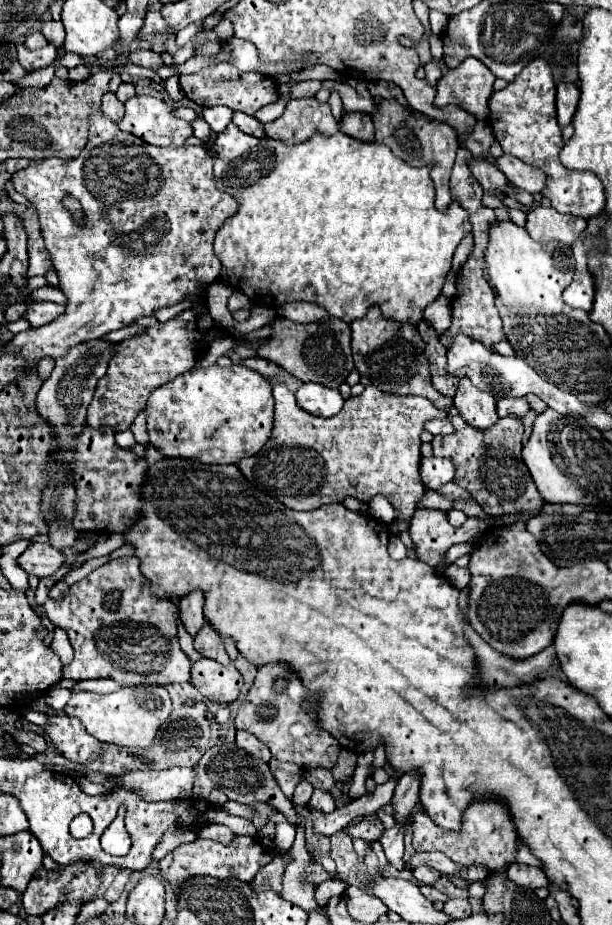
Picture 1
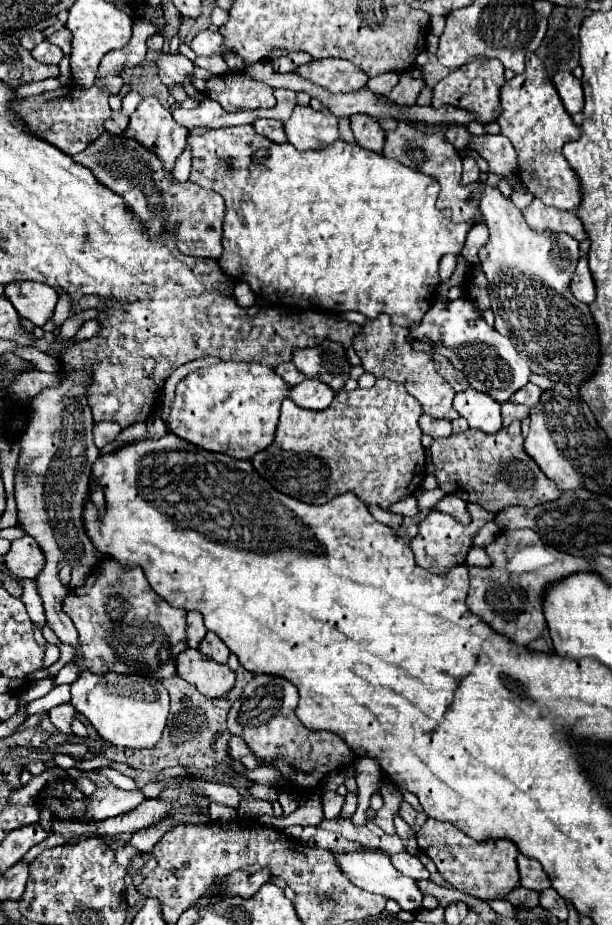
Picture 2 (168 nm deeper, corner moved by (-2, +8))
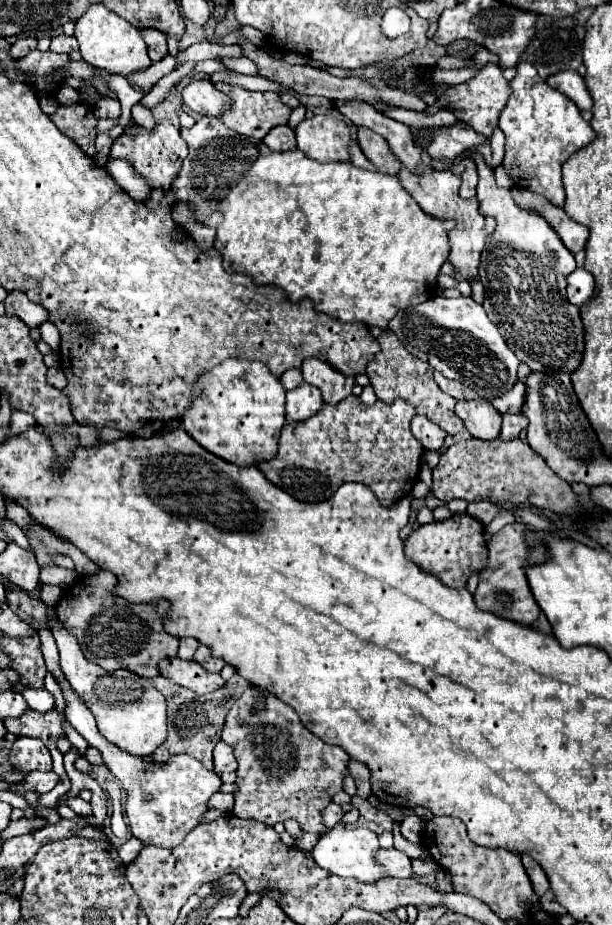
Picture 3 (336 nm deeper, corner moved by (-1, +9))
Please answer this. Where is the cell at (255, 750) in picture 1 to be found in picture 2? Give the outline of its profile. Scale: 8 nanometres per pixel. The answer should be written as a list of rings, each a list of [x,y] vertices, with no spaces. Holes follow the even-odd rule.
[[[231,736],[231,738],[229,738],[227,754],[229,754],[231,758],[239,760],[239,762],[241,762],[243,766],[247,766],[247,768],[255,768],[255,766],[257,766],[255,758],[251,756],[251,750],[247,748],[247,744],[243,744],[243,738],[239,738],[239,736]]]

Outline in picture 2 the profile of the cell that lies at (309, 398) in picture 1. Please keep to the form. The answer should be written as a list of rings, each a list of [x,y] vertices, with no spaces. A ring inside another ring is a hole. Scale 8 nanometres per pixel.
[[[305,378],[301,384],[293,386],[289,392],[289,398],[299,406],[307,410],[323,410],[331,404],[333,392],[319,380],[309,380]]]

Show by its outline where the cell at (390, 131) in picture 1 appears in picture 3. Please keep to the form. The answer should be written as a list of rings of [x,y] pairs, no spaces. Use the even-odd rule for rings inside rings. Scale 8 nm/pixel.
[[[426,163],[418,165],[418,173],[406,171],[402,167],[398,171],[398,179],[402,187],[418,201],[418,205],[440,219],[454,219],[456,221],[456,231],[450,233],[450,263],[456,267],[456,279],[466,279],[472,281],[478,275],[478,263],[480,263],[480,253],[484,249],[486,239],[490,237],[490,231],[486,229],[486,219],[478,213],[478,201],[476,199],[460,199],[458,189],[460,189],[460,175],[454,175],[452,171],[438,171]]]

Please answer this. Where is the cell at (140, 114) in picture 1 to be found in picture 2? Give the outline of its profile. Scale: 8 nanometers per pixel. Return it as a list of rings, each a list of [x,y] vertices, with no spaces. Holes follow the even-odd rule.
[[[155,96],[145,98],[139,104],[131,114],[129,128],[123,132],[123,136],[139,140],[139,144],[151,150],[163,162],[163,170],[167,172],[173,170],[177,158],[185,150],[187,134],[189,130],[179,126]]]

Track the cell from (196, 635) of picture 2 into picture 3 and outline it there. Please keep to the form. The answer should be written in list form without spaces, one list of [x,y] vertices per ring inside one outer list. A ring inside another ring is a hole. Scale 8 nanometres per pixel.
[[[182,637],[180,639],[180,649],[178,649],[178,657],[180,659],[192,659],[192,655],[194,655],[194,651],[198,649],[198,639],[194,639],[194,637]]]

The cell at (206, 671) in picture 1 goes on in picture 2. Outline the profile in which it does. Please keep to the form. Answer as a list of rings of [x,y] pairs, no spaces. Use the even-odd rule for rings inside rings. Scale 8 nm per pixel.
[[[185,650],[177,660],[177,674],[193,684],[203,696],[219,698],[225,696],[235,684],[235,672],[227,664],[215,664],[207,660],[199,650]]]

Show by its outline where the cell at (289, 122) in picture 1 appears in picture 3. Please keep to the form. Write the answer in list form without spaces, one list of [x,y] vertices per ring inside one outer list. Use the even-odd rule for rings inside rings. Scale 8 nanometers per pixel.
[[[314,115],[298,123],[296,143],[308,157],[326,163],[326,161],[350,161],[348,143],[350,129],[342,119],[328,115]]]

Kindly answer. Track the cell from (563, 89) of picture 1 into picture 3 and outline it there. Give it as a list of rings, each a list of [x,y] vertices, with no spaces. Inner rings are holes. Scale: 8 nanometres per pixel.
[[[560,71],[556,75],[548,77],[548,85],[556,91],[564,93],[570,101],[576,103],[578,109],[590,109],[592,97],[584,85],[584,79],[576,71]]]

